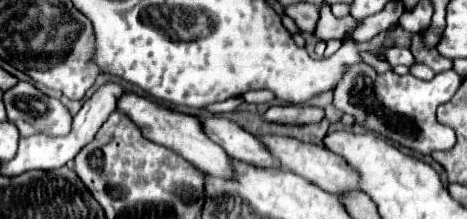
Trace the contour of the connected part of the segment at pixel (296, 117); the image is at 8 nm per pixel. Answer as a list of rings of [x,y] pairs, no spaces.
[[[277,104],[271,106],[265,114],[269,122],[279,124],[315,124],[325,116],[319,106],[299,106],[299,104]]]

